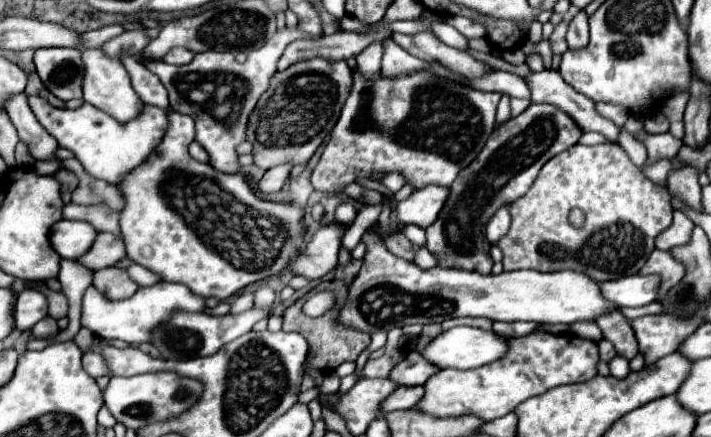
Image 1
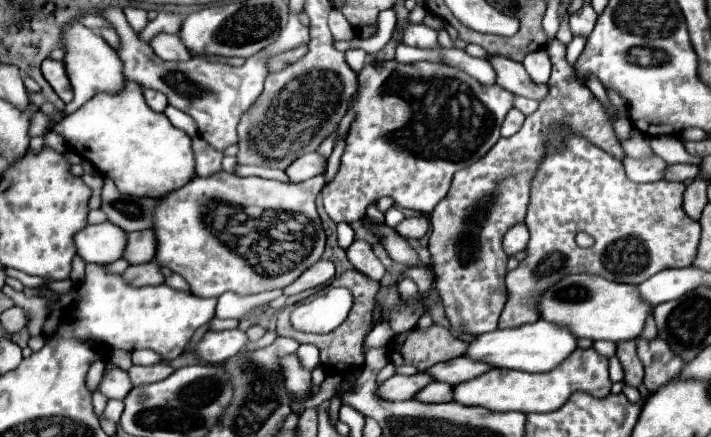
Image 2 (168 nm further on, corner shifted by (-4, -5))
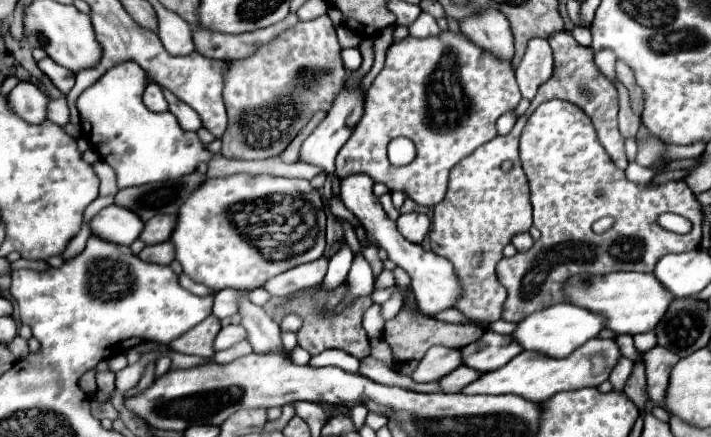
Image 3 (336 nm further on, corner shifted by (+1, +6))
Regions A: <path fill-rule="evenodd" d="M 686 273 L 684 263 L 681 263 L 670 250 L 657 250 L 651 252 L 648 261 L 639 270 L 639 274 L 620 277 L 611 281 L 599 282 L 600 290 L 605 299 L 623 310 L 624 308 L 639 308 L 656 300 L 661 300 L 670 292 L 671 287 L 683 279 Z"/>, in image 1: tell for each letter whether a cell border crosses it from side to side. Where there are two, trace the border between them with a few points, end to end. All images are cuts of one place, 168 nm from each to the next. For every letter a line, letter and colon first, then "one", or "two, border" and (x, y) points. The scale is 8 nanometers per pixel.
A: two, border (639, 274), (653, 273), (660, 279), (657, 291), (658, 299)

